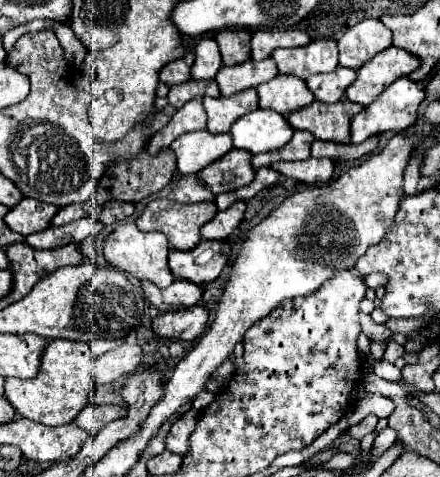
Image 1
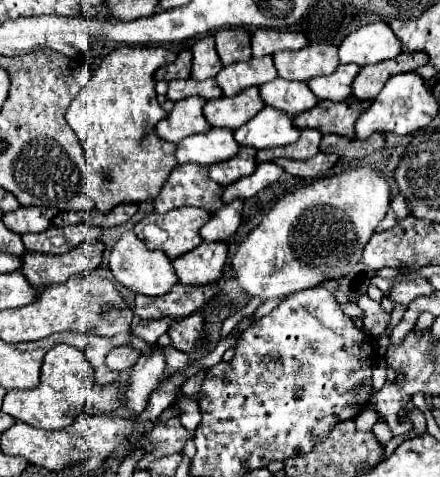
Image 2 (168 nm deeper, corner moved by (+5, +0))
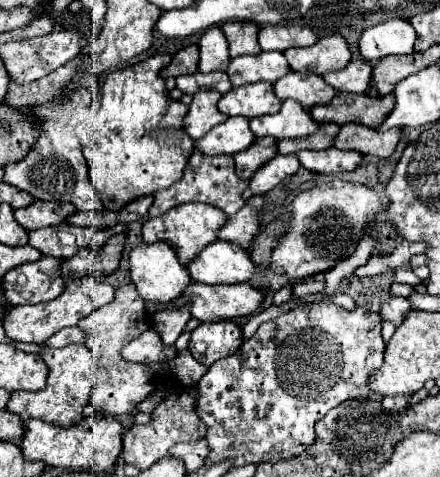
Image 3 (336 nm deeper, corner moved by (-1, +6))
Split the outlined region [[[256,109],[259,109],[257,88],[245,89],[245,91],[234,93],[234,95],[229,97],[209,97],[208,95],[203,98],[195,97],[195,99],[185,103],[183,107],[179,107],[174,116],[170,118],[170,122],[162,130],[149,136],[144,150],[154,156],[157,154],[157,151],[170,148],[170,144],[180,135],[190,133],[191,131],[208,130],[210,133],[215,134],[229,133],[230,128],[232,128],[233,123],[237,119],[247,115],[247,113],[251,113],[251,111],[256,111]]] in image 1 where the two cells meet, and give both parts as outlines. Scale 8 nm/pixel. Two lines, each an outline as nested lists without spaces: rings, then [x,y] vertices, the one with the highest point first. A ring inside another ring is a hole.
[[[257,88],[245,89],[229,97],[203,97],[207,113],[207,130],[210,133],[229,133],[233,123],[259,109]]]
[[[195,97],[183,107],[179,107],[169,121],[162,130],[149,136],[144,150],[150,155],[154,156],[157,151],[170,148],[170,144],[184,133],[207,130],[207,113],[204,109],[203,98]]]

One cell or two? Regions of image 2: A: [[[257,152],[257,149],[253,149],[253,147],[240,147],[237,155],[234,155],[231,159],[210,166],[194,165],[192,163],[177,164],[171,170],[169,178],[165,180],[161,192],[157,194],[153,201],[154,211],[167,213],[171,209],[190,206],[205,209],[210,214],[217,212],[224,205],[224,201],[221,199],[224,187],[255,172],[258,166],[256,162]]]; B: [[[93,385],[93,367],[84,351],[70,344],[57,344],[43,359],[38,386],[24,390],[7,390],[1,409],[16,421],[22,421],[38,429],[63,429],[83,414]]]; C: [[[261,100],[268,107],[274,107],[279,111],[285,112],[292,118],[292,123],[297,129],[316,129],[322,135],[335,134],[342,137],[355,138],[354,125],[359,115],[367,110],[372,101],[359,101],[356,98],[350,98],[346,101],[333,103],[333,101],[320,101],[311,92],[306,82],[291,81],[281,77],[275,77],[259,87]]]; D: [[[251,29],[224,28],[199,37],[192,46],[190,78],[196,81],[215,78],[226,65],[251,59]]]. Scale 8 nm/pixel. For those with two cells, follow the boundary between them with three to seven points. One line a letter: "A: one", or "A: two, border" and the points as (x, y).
A: two, border (208, 166), (208, 176), (223, 188)
B: one
C: two, border (319, 101), (305, 110), (292, 118)
D: two, border (213, 33), (216, 54), (223, 66)

